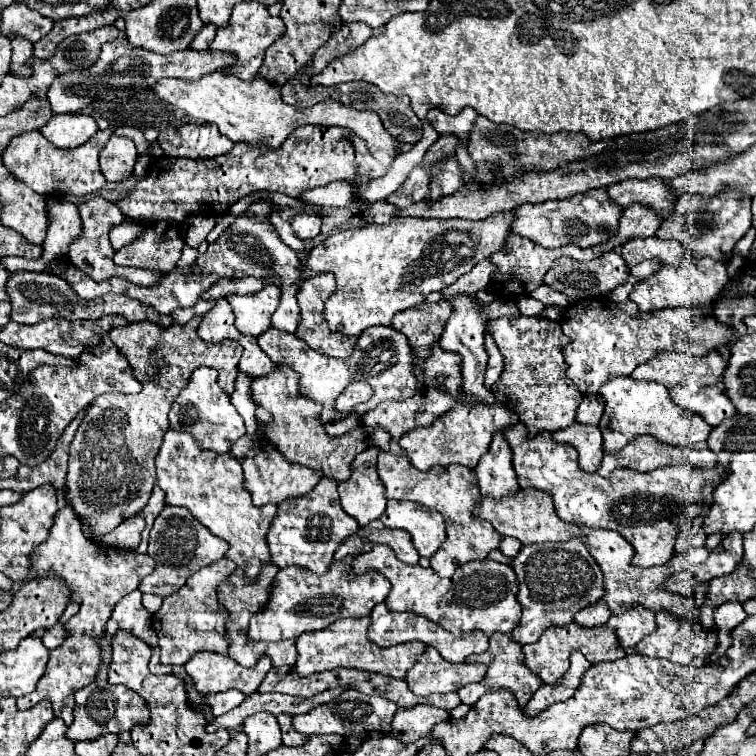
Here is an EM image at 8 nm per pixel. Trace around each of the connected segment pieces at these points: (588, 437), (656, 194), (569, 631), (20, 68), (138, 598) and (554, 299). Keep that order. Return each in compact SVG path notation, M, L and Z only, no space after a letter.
M574 422L572 426L554 432L556 442L568 442L572 444L580 458L580 466L588 472L594 472L602 460L602 434L596 426L584 426Z
M660 178L624 180L608 186L606 192L608 192L608 198L622 208L630 206L632 202L642 202L654 208L658 214L662 214L662 218L666 218L674 210L674 204L678 200L670 194L670 190L666 188L666 182Z
M570 622L564 628L550 628L546 630L538 642L534 644L526 644L524 646L524 654L526 654L526 666L538 674L542 678L542 682L546 684L554 684L558 678L564 676L564 672L568 670L568 656L580 650L592 664L602 662L602 660L618 660L626 656L626 650L622 648L622 644L618 642L618 636L614 634L612 628L608 628L606 624L602 626L594 626L594 628L582 628L576 622Z
M14 38L12 40L12 50L14 50L14 54L12 54L10 70L14 74L22 74L22 76L30 74L30 68L26 66L26 60L32 56L32 44L24 38Z
M134 590L126 596L124 602L118 602L112 614L112 620L126 632L146 640L150 646L158 646L158 636L152 628L152 620L142 608L142 592Z
M548 284L538 286L538 292L534 292L534 298L540 300L542 304L554 304L554 306L560 306L560 308L566 308L566 306L572 302L566 294L562 294L562 292L550 288Z

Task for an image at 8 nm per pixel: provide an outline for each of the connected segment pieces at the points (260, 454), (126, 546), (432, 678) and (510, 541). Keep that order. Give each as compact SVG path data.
M260 434L243 435L232 445L230 452L244 468L246 490L250 492L256 506L264 506L264 504L270 504L270 502L278 504L286 498L302 496L306 492L310 492L318 484L318 480L322 478L322 470L290 464L276 450L275 446L270 441L263 439Z
M134 514L132 518L124 520L122 524L118 524L118 528L114 528L110 534L94 534L90 532L90 524L80 520L80 526L82 526L82 532L102 544L102 546L110 546L110 548L122 548L122 550L136 550L138 544L140 544L140 532L144 528L144 516L142 514Z
M426 646L426 650L418 656L418 662L408 670L406 682L414 694L430 696L434 692L458 692L462 686L482 680L484 674L486 666L468 662L452 664L446 662L438 650Z
M502 536L502 546L498 546L498 550L500 550L504 556L508 556L508 558L514 558L514 556L518 554L520 546L518 546L518 540L514 540L514 538L508 538L508 536Z

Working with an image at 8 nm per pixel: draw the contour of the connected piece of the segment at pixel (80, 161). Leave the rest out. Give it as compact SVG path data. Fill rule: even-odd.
M32 130L30 134L20 134L18 138L12 138L6 150L2 152L2 162L6 162L6 170L18 178L18 182L30 186L42 196L62 198L62 196L86 196L96 190L100 190L106 180L98 166L98 154L112 136L112 130L100 130L96 136L92 136L86 144L74 150L60 150L52 146L42 132Z

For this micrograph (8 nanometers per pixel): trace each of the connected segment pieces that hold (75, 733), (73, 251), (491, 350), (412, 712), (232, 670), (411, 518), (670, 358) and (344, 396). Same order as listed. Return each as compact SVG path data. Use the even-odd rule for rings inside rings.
M94 680L90 686L78 690L74 722L68 726L66 736L74 742L80 742L80 740L100 738L108 732L120 734L124 730L130 730L134 724L146 724L148 714L150 714L150 708L146 706L146 700L138 696L134 690L120 684L110 684L108 680Z
M90 198L84 204L80 204L80 218L82 218L82 234L70 242L68 246L68 260L80 268L84 274L88 274L94 282L102 282L108 278L126 278L128 282L134 282L136 286L154 286L158 278L164 276L160 270L140 270L140 268L124 268L124 266L114 266L114 254L116 250L110 246L108 240L108 230L118 226L118 222L124 220L124 214L120 208L104 198Z
M486 331L484 345L486 352L488 352L488 358L490 358L490 362L488 362L488 366L486 366L484 386L490 386L490 388L492 388L492 384L500 378L500 372L502 372L504 362L502 362L502 354L500 354L498 346L494 344L494 340L490 338L490 334L486 334Z
M418 704L412 708L398 708L394 714L394 720L390 724L390 736L398 738L402 744L416 742L418 738L424 738L434 730L438 722L444 722L450 718L448 710L430 706L430 704Z
M198 652L186 662L186 672L192 676L202 694L216 694L236 688L244 694L258 690L266 672L272 668L270 658L262 656L256 668L244 668L224 654Z
M388 500L380 520L386 528L402 528L410 532L418 554L426 558L430 558L446 538L442 514L416 502Z
M718 352L694 358L690 354L654 354L654 358L632 372L632 378L656 380L666 388L674 388L684 378L696 378L698 384L716 384L726 368L726 360Z
M352 382L346 386L346 390L336 398L334 408L336 410L354 410L358 404L370 400L374 390L368 382Z

